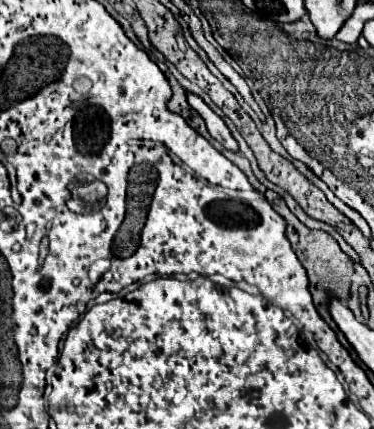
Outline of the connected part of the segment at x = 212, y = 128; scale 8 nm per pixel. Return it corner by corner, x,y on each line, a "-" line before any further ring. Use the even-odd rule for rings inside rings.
187,93
187,103
191,105
191,109
195,109
195,111
203,117
203,121
205,121
205,125
207,125
207,131
211,133
213,139
217,139
217,141
219,141
225,149
229,149
229,151
237,151
237,149
239,149
239,147
237,147
237,141
231,137
231,133
229,133
227,125
223,123
223,119
221,119
219,115
215,115
215,113
211,111
211,107
205,105
205,101
203,101
201,97
197,97
197,95
193,95
193,93

